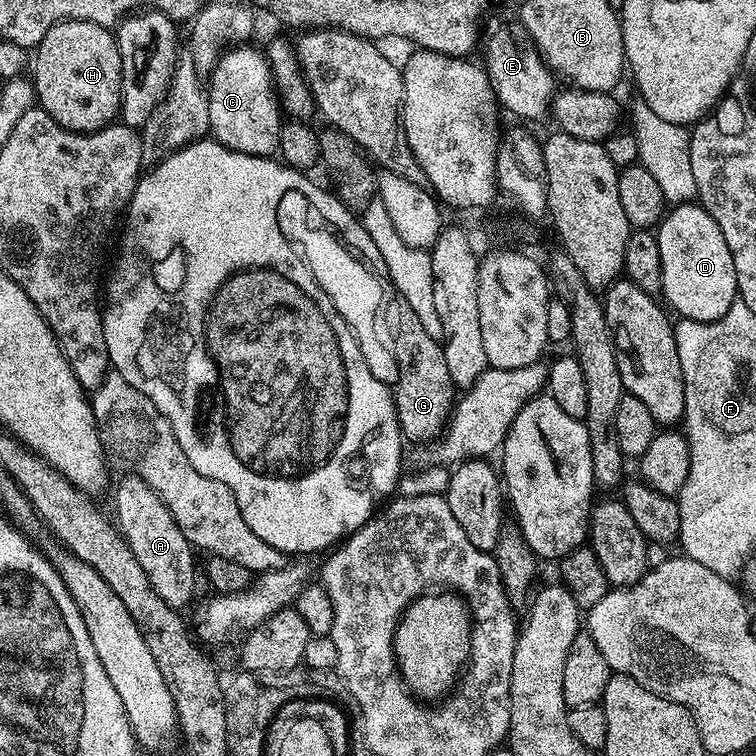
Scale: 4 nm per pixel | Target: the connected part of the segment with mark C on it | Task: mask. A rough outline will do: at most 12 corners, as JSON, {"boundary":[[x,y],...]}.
{"boundary":[[229,47],[206,88],[210,132],[238,154],[280,147],[269,57]]}

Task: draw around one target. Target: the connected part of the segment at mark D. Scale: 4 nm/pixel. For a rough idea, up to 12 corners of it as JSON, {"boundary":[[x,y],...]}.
{"boundary":[[699,203],[655,233],[660,292],[677,317],[721,320],[738,299],[734,258]]}

